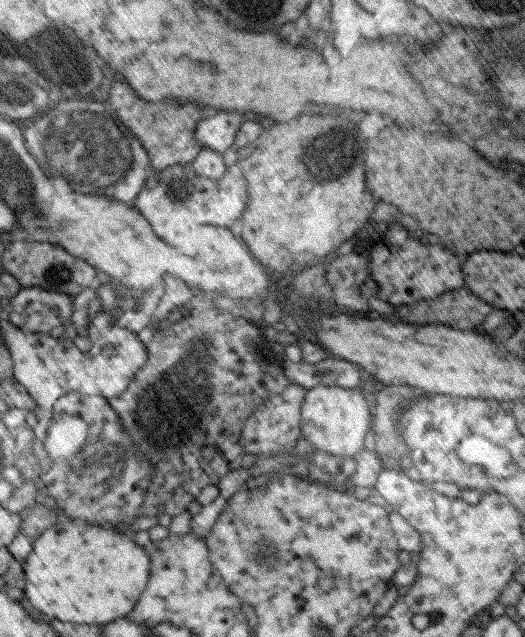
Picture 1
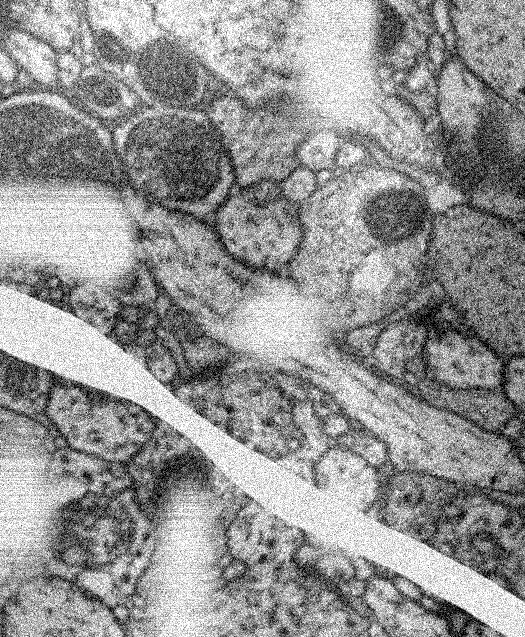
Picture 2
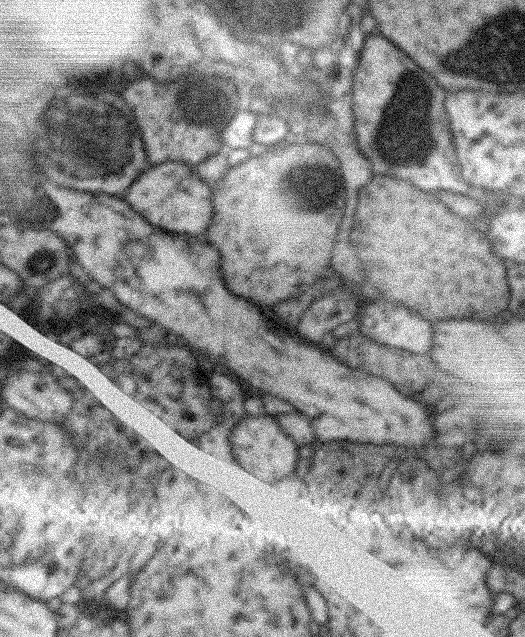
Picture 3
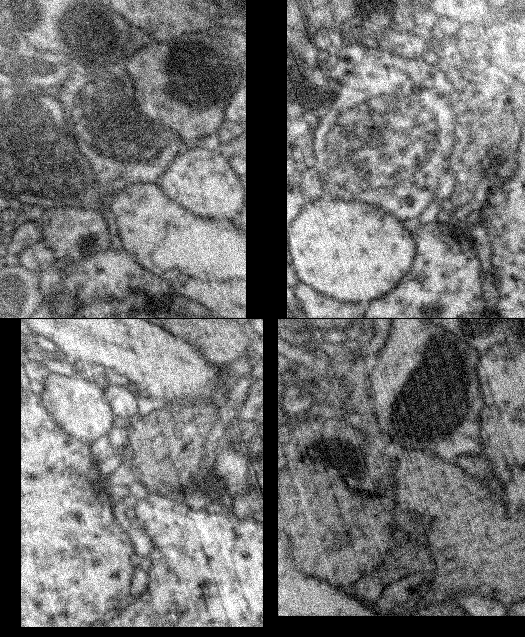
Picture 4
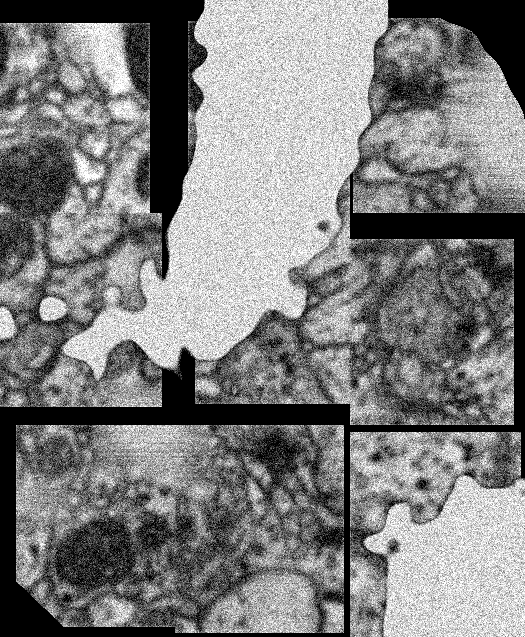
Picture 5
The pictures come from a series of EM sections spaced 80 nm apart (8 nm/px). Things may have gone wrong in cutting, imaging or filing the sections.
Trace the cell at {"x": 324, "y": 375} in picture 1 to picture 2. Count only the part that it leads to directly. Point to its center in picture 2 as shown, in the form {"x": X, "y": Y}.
{"x": 374, "y": 451}

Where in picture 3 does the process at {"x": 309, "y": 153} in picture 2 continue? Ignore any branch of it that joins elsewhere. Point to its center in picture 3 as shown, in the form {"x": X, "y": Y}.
{"x": 237, "y": 135}

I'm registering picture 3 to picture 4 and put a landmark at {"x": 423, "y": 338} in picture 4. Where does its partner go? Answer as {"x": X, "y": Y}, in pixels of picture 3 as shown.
{"x": 397, "y": 71}

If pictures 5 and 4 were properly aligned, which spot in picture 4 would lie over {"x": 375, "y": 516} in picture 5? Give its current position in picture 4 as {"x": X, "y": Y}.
{"x": 512, "y": 248}

